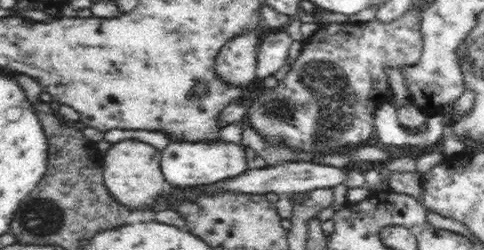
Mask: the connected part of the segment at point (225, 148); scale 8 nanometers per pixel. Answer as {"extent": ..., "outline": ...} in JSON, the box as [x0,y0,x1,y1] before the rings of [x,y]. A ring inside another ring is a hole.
{"extent":[161,141,251,186],"outline":[[[174,141],[161,150],[161,156],[161,171],[166,184],[171,186],[209,186],[244,175],[251,168],[244,147],[225,141],[213,143]]]}

